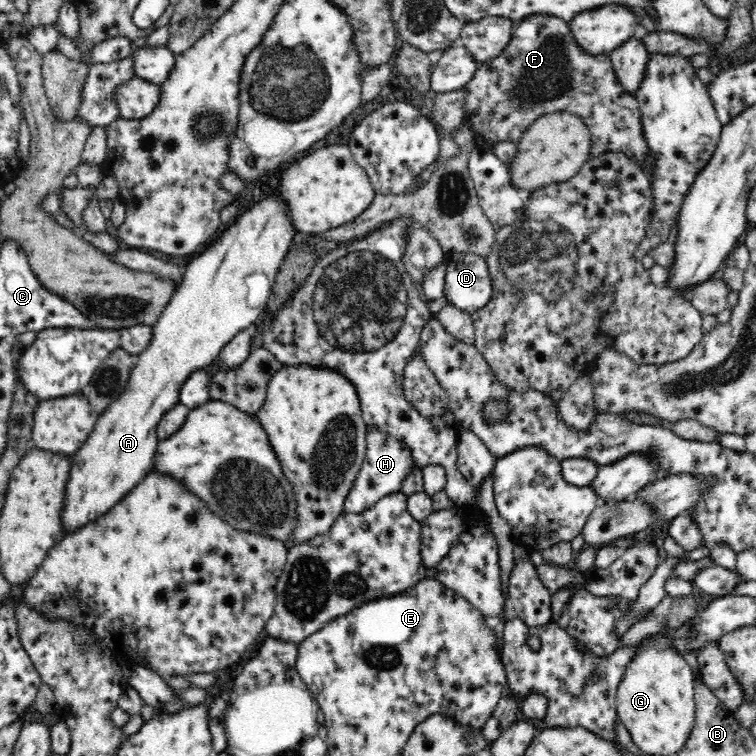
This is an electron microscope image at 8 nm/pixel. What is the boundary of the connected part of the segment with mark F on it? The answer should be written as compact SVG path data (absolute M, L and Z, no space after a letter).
M532 13L514 22L506 50L503 50L499 58L482 65L474 74L474 78L463 88L468 89L464 122L474 129L482 145L500 141L514 143L537 118L557 111L566 111L576 114L589 130L588 160L594 160L610 152L621 152L647 175L652 171L650 147L644 137L637 98L628 93L626 87L618 80L607 54L586 54L578 48L574 44L568 23L561 18L546 13Z

